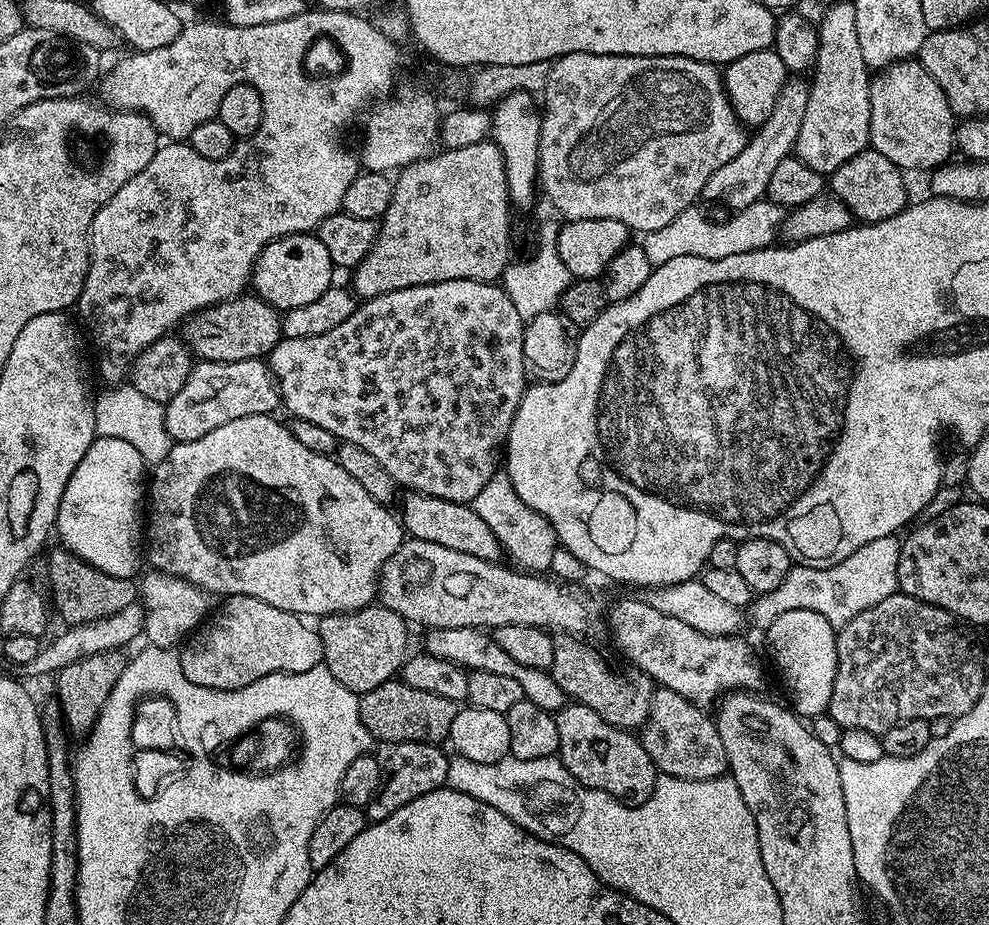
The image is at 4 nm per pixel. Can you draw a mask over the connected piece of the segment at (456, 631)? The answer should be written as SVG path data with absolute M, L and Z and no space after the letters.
M430 628L423 633L423 651L434 658L442 658L446 662L454 662L460 668L473 672L489 672L490 674L506 674L506 678L514 678L518 686L522 686L524 699L534 702L534 706L542 706L542 710L557 713L566 703L564 692L554 682L551 671L543 668L522 666L498 646L498 642L487 631L478 628Z

